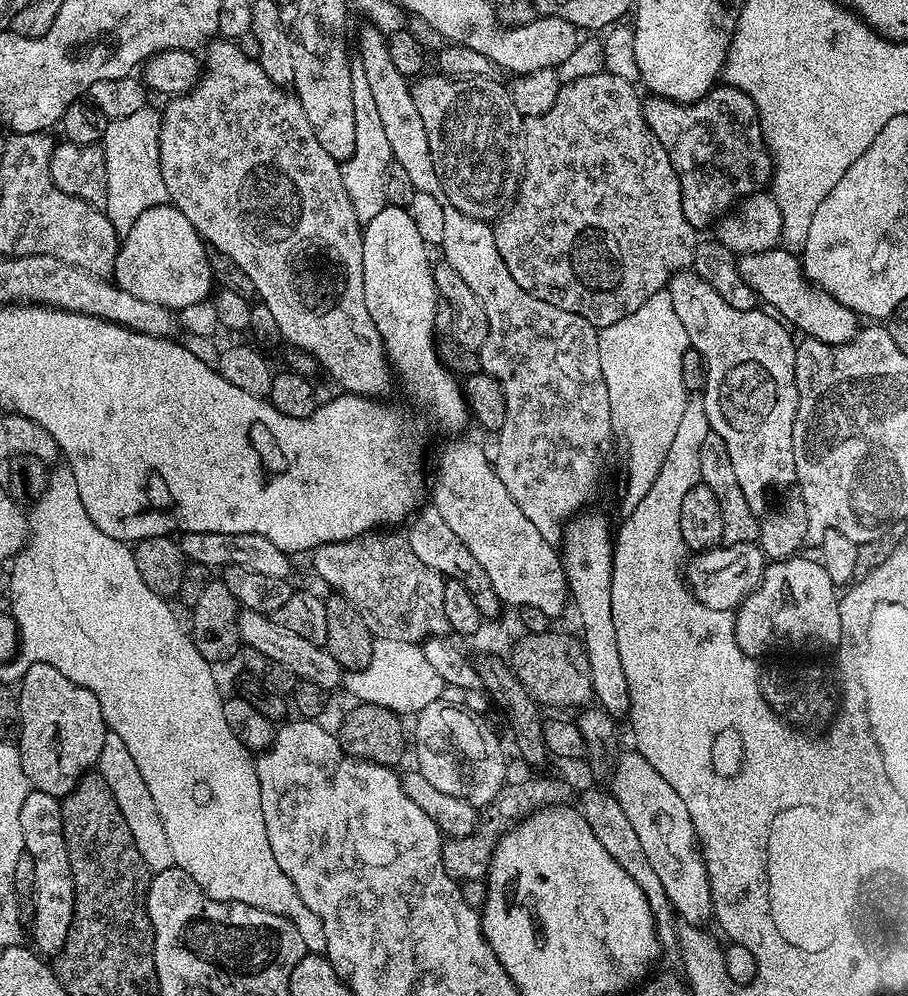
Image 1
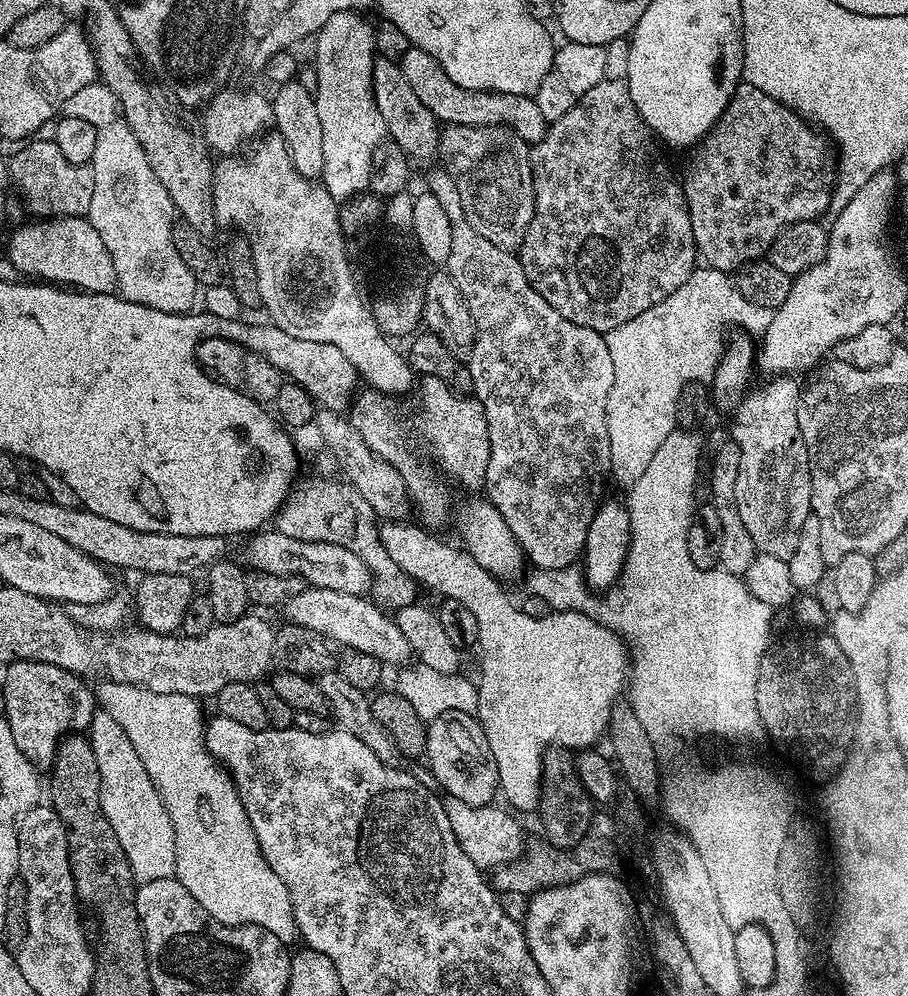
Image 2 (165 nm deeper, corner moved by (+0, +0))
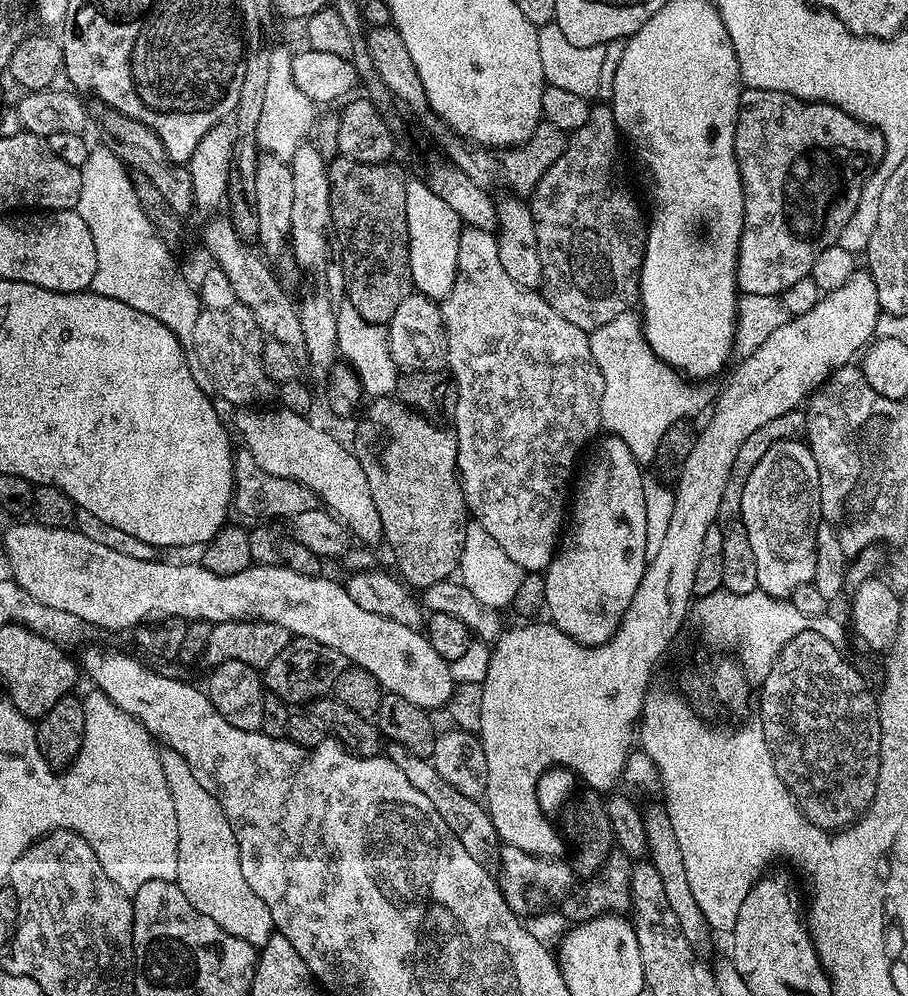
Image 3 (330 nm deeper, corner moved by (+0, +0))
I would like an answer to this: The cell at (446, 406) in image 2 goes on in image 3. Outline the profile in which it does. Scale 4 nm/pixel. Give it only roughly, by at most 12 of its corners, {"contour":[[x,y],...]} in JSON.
{"contour":[[378,398],[350,447],[399,579],[459,569],[456,437]]}

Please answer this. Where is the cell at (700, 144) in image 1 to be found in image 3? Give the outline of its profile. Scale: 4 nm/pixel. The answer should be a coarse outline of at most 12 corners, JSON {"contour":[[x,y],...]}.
{"contour":[[745,87],[736,284],[779,297],[880,156],[846,111]]}

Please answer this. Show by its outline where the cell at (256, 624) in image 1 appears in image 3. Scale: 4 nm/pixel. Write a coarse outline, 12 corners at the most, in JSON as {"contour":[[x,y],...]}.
{"contour":[[394,743],[386,755],[434,802],[454,838],[485,866],[498,837],[487,807],[454,790],[431,759]]}

